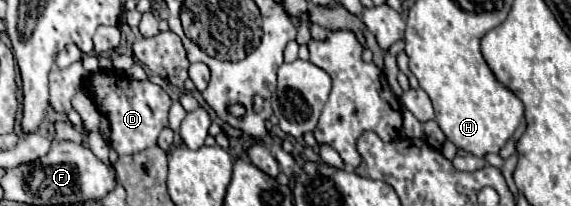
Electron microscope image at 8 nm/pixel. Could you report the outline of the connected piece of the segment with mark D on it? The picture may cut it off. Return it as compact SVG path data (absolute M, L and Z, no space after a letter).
M101 72L89 76L85 88L87 86L91 86L91 98L95 100L99 112L105 114L111 122L111 146L119 156L133 154L157 144L159 132L167 126L167 112L171 106L171 98L157 84L151 84L149 80L135 82L115 72Z

